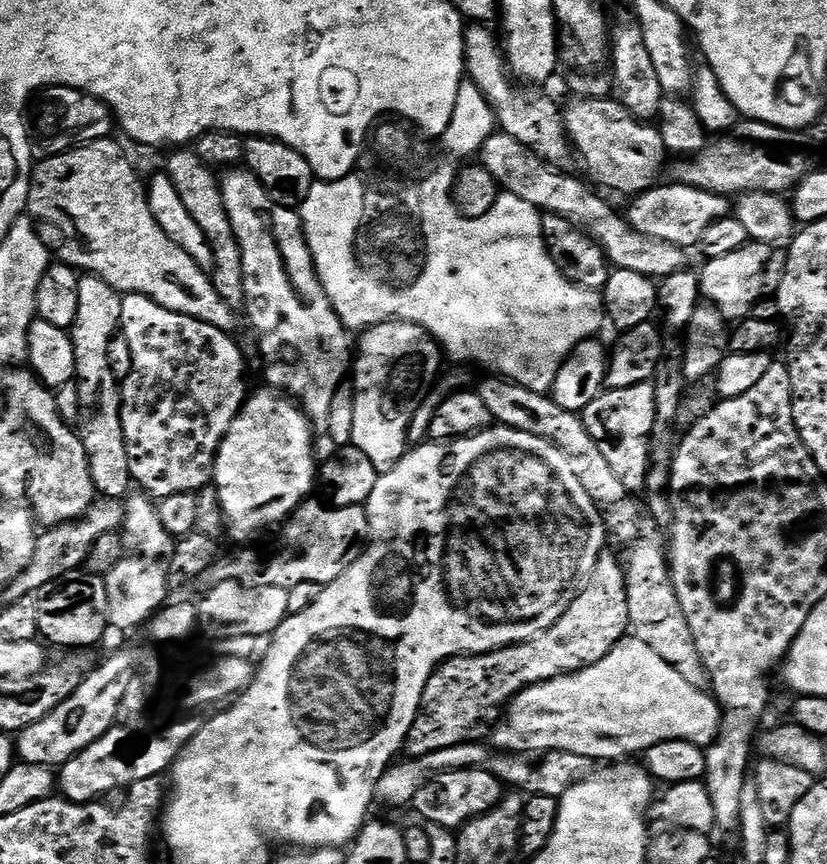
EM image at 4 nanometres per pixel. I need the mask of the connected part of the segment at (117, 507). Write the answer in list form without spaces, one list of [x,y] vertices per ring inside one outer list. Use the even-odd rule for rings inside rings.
[[[103,498],[97,499],[96,503],[79,520],[70,520],[62,524],[45,527],[37,535],[36,545],[34,546],[34,558],[30,558],[30,566],[22,569],[8,583],[7,588],[3,589],[3,599],[10,601],[17,600],[18,598],[26,598],[27,596],[35,596],[38,590],[42,590],[42,586],[46,586],[46,582],[54,582],[54,578],[62,578],[66,574],[83,569],[87,565],[88,555],[94,546],[94,542],[98,542],[98,538],[102,538],[102,534],[106,534],[107,532],[120,532],[123,527],[124,504],[119,500],[105,500]]]

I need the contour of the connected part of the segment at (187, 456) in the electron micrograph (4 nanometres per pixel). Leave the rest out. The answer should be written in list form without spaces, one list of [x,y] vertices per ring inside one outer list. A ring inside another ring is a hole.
[[[128,294],[122,302],[122,318],[120,319],[119,331],[129,343],[133,352],[133,369],[120,386],[120,413],[122,414],[122,434],[126,434],[126,454],[130,458],[130,474],[133,481],[138,485],[141,493],[155,498],[157,501],[170,498],[174,494],[197,494],[202,489],[213,483],[212,471],[216,469],[216,455],[234,422],[234,418],[244,405],[246,391],[244,392],[244,356],[240,348],[231,339],[229,333],[218,330],[198,318],[190,318],[186,314],[178,314],[174,310],[166,310],[166,306],[158,306],[145,296]]]

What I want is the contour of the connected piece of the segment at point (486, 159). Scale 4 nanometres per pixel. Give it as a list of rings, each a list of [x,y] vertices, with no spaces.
[[[497,131],[478,149],[478,162],[493,174],[503,191],[514,194],[522,201],[528,202],[543,213],[558,213],[571,224],[583,228],[593,240],[599,242],[604,255],[615,268],[633,270],[634,273],[646,274],[655,280],[663,280],[670,274],[683,271],[686,267],[687,251],[638,234],[629,226],[627,219],[600,198],[583,179],[582,181],[559,169],[554,169],[542,162],[533,151],[516,138],[505,132]]]

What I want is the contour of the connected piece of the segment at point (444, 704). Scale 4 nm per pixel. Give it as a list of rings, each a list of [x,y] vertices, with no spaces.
[[[601,554],[594,570],[588,573],[588,582],[572,599],[572,605],[542,634],[521,644],[511,644],[508,648],[499,648],[493,652],[483,652],[477,656],[454,656],[444,661],[426,682],[426,690],[422,694],[422,702],[414,722],[410,726],[410,734],[406,741],[406,752],[415,758],[450,746],[479,741],[489,735],[490,729],[501,719],[502,710],[507,709],[514,697],[522,690],[583,668],[594,666],[614,650],[614,646],[629,635],[630,606],[626,598],[626,578],[624,565],[609,554]]]

